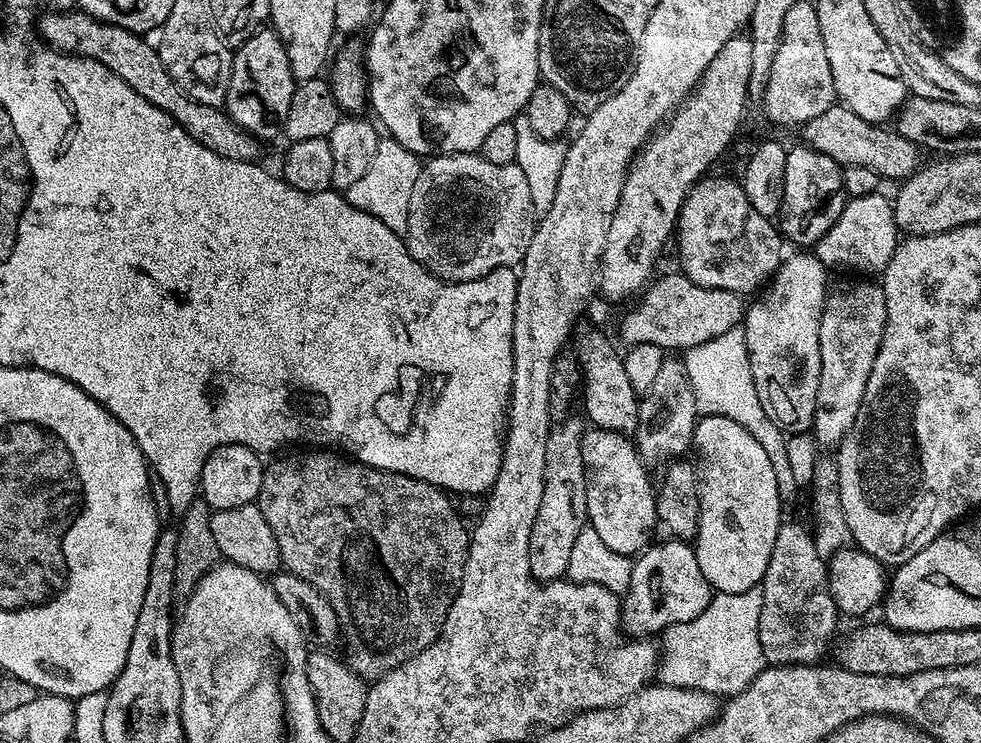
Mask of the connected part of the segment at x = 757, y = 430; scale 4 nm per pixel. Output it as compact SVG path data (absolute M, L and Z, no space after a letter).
M743 327L731 328L726 333L718 335L717 338L710 339L709 342L687 349L682 359L686 366L687 377L690 378L691 390L694 392L697 413L702 416L720 415L730 418L752 434L768 455L776 477L782 511L788 514L797 506L798 496L801 496L802 489L797 486L787 459L787 435L768 417L758 398Z

